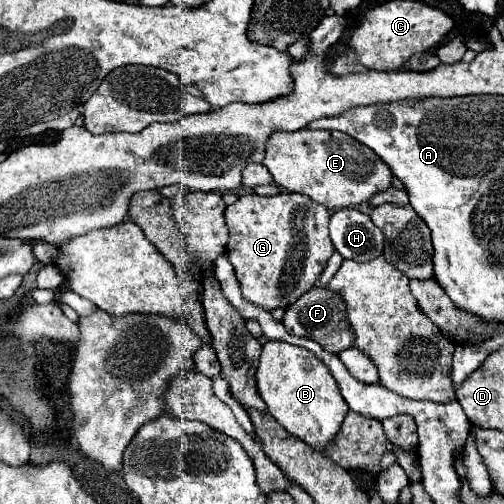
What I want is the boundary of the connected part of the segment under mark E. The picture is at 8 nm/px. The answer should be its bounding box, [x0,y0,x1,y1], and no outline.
[262,131,392,209]

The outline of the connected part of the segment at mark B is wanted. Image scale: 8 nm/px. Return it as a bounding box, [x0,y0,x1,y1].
[256,341,348,451]

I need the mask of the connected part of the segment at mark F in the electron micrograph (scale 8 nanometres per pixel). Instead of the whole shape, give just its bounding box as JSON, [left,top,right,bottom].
[282,289,354,353]

